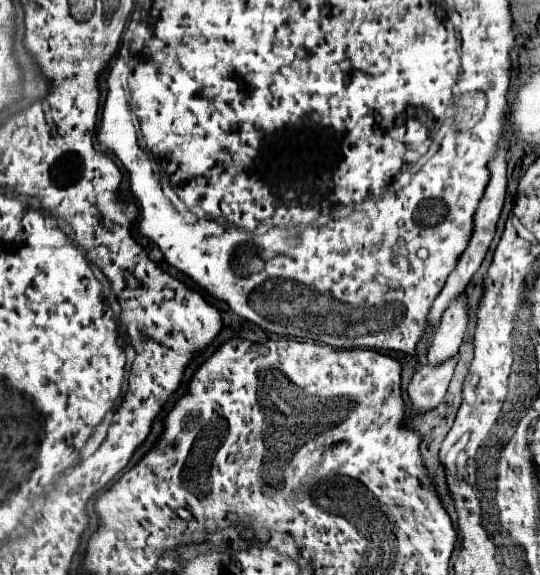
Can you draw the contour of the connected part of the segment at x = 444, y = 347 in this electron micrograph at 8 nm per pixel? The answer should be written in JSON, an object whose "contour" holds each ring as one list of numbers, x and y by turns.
{"contour":[[461,293,459,301,455,301,455,305,449,305,441,317,441,323,433,335,433,343,427,353,429,363,433,365,441,363,457,353,467,331,467,321,469,321,469,297]]}

